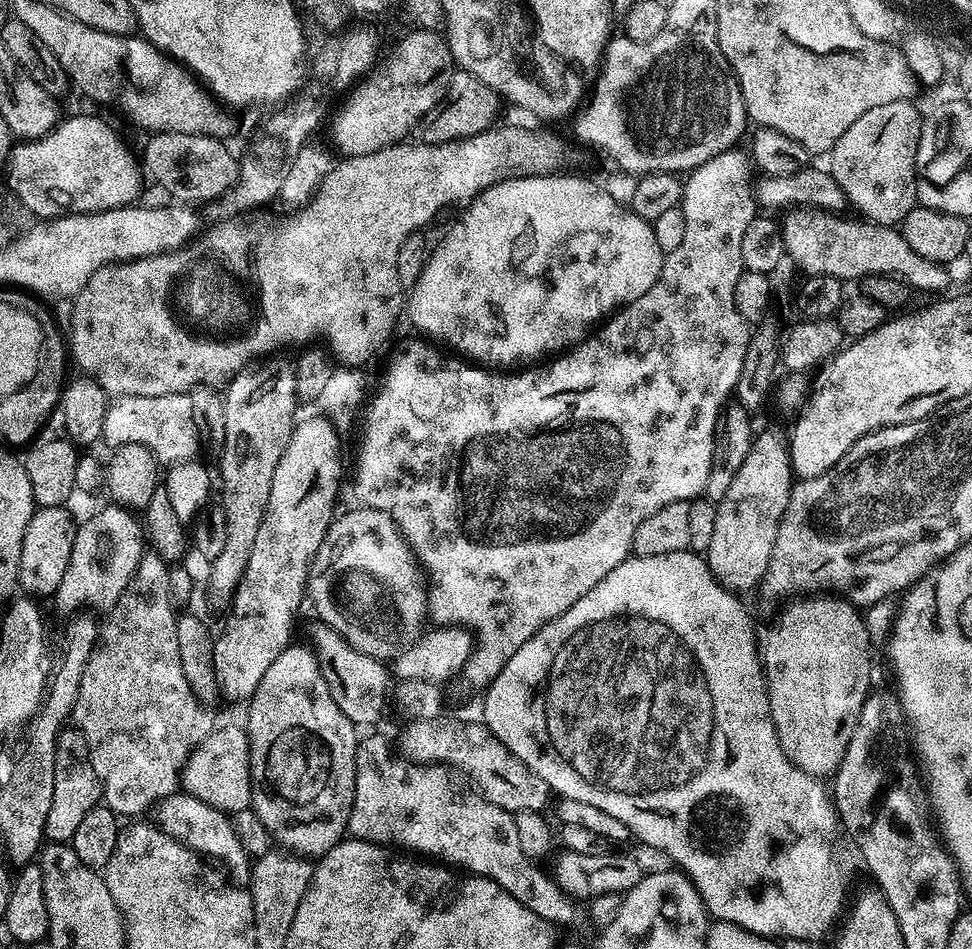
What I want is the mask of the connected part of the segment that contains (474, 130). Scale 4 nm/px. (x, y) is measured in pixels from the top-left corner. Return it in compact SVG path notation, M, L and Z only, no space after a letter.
M463 70L453 71L442 99L426 113L414 129L414 136L422 144L449 144L489 131L500 108L501 99L486 82Z

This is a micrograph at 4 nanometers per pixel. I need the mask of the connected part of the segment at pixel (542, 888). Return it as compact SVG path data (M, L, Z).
M376 732L373 734L373 736L368 736L359 741L356 746L356 785L354 786L354 806L350 810L350 818L348 819L348 832L351 833L355 839L358 840L365 840L366 842L370 842L371 844L379 844L381 846L391 846L393 849L396 850L404 850L404 847L413 848L413 853L419 854L421 857L424 858L431 858L433 861L436 862L443 862L445 865L451 866L453 869L456 870L463 870L465 873L471 874L473 876L485 876L486 878L490 878L494 882L498 882L498 886L502 886L502 890L506 890L506 894L510 894L514 898L518 898L518 902L522 902L522 906L526 906L526 910L534 910L534 914L538 914L538 918L542 918L550 925L553 926L559 926L559 924L573 924L576 928L584 928L589 927L590 924L590 912L587 907L579 908L577 897L572 896L571 893L569 893L567 890L564 889L558 881L555 880L551 875L548 876L546 873L543 872L542 869L539 868L537 861L533 859L533 857L530 857L526 854L526 850L522 850L522 842L518 842L518 826L516 825L516 817L513 815L513 813L508 812L505 810L502 806L494 806L494 802L490 802L486 799L485 796L480 793L479 788L475 787L469 779L469 777L465 776L464 773L460 772L459 769L453 768L451 764L445 763L445 762L417 762L415 759L409 758L407 755L399 754L400 756L395 756L394 753L391 752L390 749L388 749L388 740L386 737L383 736L382 733Z

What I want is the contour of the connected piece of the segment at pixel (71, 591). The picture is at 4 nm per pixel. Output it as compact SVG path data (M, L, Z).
M111 502L105 503L105 508L100 508L93 514L89 520L79 521L76 529L76 537L74 538L74 550L70 550L70 563L66 565L66 574L62 574L62 582L58 586L58 590L54 593L55 600L57 599L61 606L65 608L66 613L72 614L79 609L83 609L85 606L91 606L96 610L107 610L114 606L114 602L118 602L118 598L122 598L122 594L126 590L126 586L134 578L136 571L140 569L140 563L142 562L146 553L146 531L142 523L141 517L137 515L131 508L121 508L119 504Z

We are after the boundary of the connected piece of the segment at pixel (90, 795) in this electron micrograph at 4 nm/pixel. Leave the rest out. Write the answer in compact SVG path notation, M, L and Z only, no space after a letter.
M64 730L57 738L57 765L54 766L54 800L46 817L44 840L53 844L71 842L86 810L101 803L100 779L88 762L88 748L75 730Z

